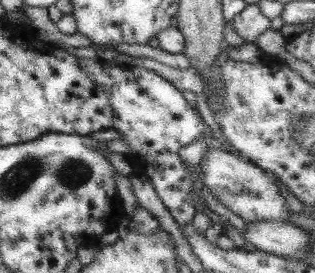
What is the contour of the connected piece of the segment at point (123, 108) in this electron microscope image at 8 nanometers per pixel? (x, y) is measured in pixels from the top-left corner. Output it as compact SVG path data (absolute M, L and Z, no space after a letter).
M77 58L77 64L82 70L82 73L88 74L100 89L104 89L106 99L110 104L110 109L113 111L112 125L110 125L110 128L120 133L120 135L122 135L121 140L128 146L129 152L126 154L126 157L129 165L135 173L144 174L151 181L154 191L161 199L164 207L169 211L176 227L179 230L183 229L185 223L191 223L192 216L198 211L206 214L208 208L206 204L204 204L204 200L195 199L195 195L191 193L191 187L196 176L192 176L186 168L183 168L181 159L178 157L178 149L183 145L202 139L204 145L208 148L223 149L220 147L220 144L210 136L211 131L202 123L202 119L196 114L196 110L190 107L173 85L170 85L168 81L162 79L162 77L156 75L153 71L144 69L143 67L136 65L109 66L88 58Z

